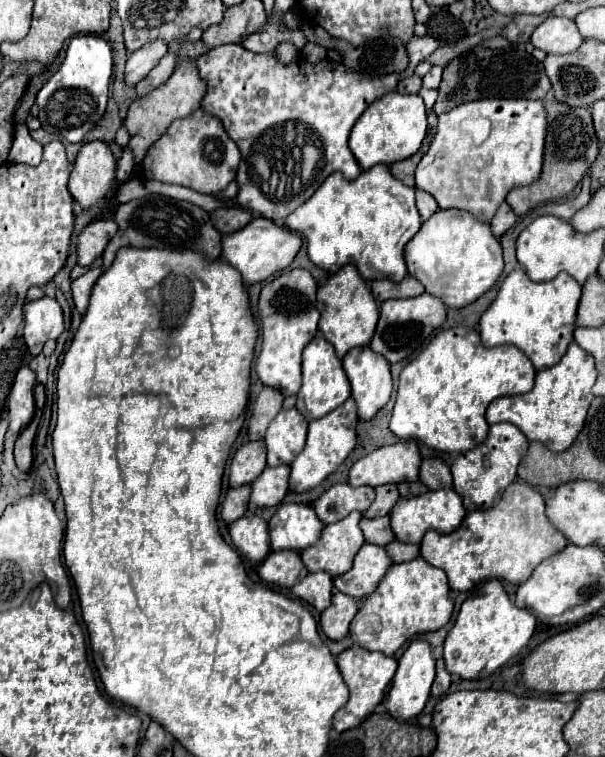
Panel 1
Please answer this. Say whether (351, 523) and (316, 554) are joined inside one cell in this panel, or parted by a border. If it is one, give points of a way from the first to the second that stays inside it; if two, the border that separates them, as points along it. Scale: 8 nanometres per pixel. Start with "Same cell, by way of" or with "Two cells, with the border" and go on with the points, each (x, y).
Same cell, by way of (334, 555)

